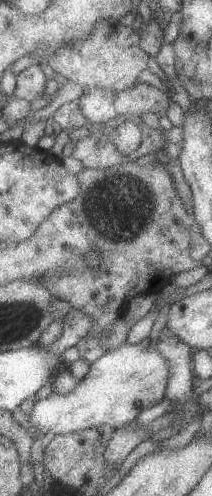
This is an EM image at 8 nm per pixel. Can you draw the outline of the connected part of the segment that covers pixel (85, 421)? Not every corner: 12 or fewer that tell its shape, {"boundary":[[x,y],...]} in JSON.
{"boundary":[[122,344],[70,394],[35,402],[44,435],[136,420],[166,398],[172,362]]}

